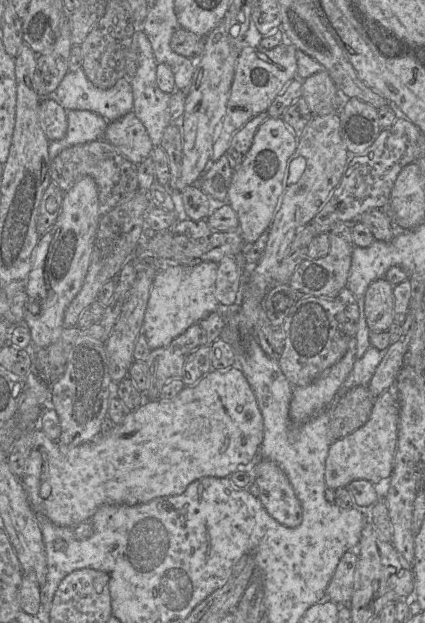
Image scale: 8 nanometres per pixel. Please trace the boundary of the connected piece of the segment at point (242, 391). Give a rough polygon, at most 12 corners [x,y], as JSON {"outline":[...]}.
{"outline":[[242,370],[146,399],[68,447],[38,426],[21,481],[75,527],[102,505],[250,468],[263,416]]}

